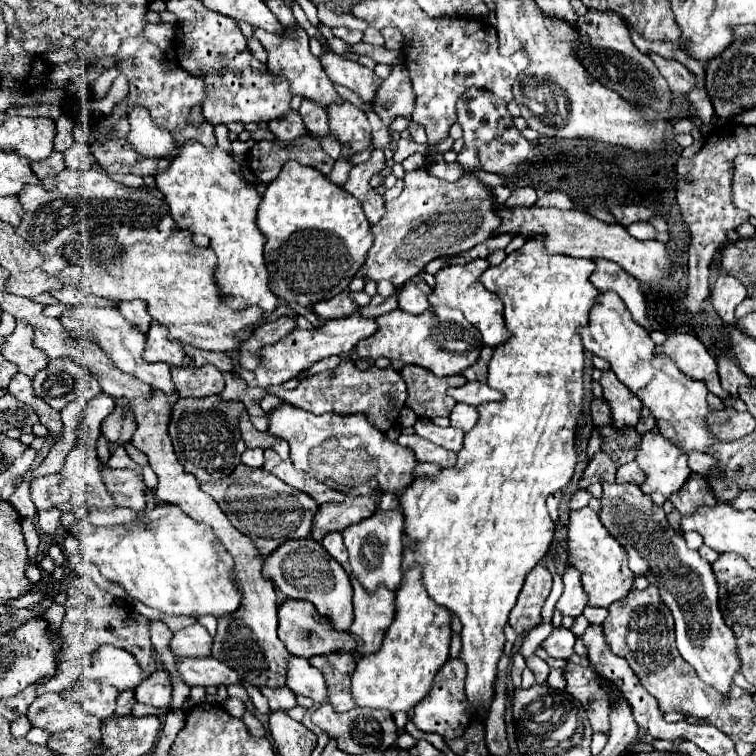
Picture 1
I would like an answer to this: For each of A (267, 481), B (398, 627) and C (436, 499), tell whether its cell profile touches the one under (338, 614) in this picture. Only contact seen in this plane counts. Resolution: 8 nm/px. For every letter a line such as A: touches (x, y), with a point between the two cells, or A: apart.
A: touches (286, 542)
B: apart
C: apart

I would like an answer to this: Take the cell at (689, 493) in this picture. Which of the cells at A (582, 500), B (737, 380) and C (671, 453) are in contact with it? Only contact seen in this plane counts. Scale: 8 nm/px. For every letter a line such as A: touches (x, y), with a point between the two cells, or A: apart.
A: apart
B: apart
C: touches (682, 486)

